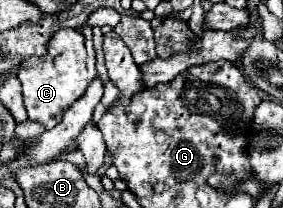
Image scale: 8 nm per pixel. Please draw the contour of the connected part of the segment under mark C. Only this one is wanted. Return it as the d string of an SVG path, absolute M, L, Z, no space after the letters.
M57 30L47 42L47 54L41 58L27 58L17 68L17 78L23 86L23 98L27 116L31 120L41 122L47 130L61 122L63 112L85 92L87 68L85 68L87 52L83 44L83 36L77 30Z

